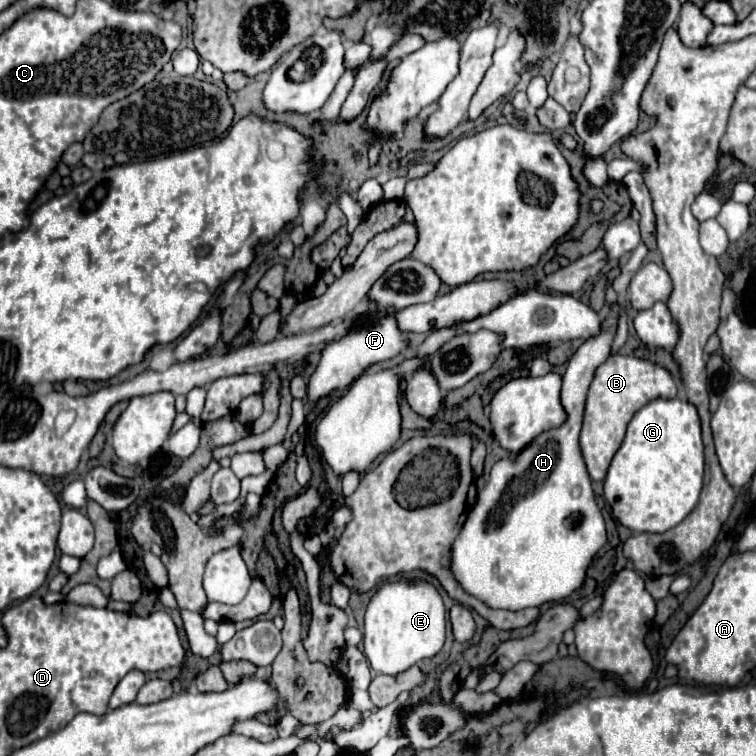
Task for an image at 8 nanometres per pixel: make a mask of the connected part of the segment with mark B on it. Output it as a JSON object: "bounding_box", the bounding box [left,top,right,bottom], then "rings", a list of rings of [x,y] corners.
{"bounding_box":[581,354,677,480],"rings":[[[611,354],[597,368],[589,388],[583,430],[581,430],[581,452],[591,480],[605,480],[611,458],[619,450],[627,424],[633,418],[633,414],[655,398],[671,398],[671,396],[677,396],[677,384],[673,382],[671,374],[665,368],[651,364],[649,360]]]}

